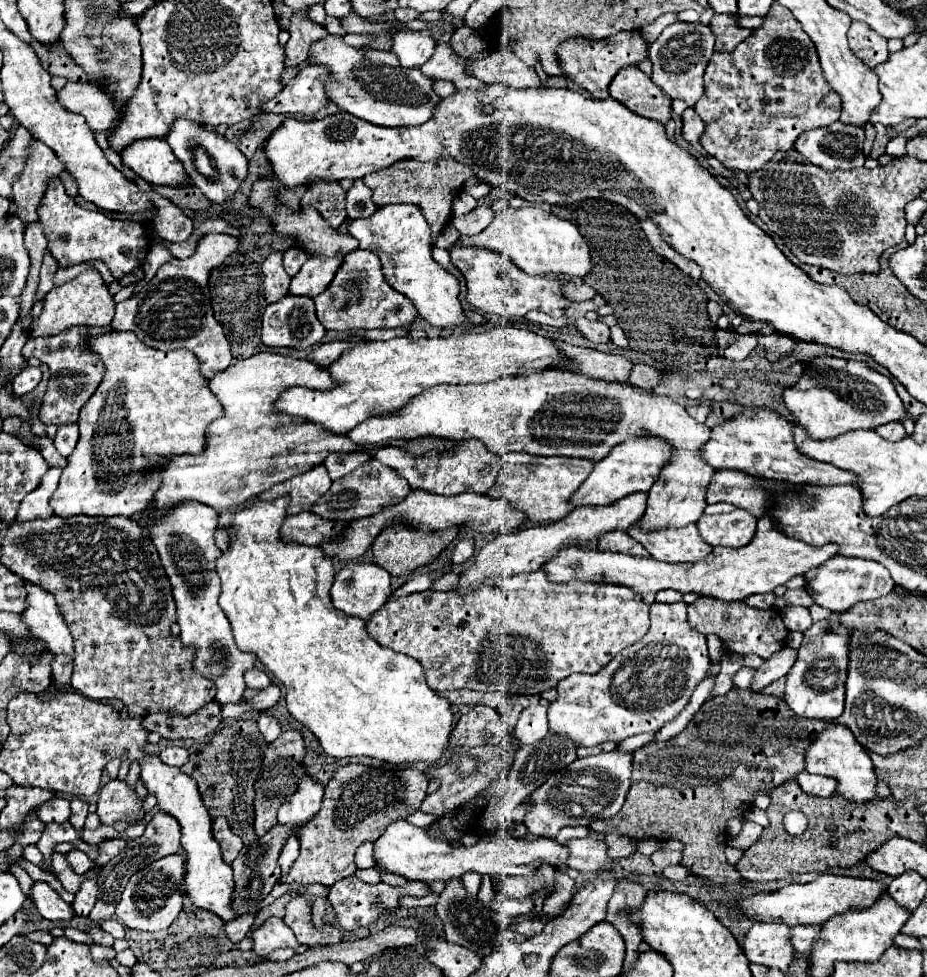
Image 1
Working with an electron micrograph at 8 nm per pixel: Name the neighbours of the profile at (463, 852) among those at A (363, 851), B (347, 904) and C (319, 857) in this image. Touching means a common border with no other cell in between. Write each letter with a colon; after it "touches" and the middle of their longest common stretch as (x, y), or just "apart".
A: touches (374, 853)
B: touches (418, 879)
C: touches (387, 827)

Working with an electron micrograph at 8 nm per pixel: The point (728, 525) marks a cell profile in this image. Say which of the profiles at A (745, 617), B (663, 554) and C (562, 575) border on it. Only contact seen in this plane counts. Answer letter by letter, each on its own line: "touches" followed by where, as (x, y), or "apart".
A: apart
B: touches (701, 536)
C: touches (741, 545)

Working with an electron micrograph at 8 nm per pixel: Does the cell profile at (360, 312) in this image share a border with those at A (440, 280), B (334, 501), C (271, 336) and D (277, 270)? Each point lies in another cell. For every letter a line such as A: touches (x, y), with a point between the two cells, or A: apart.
A: touches (388, 282)
B: apart
C: touches (316, 315)
D: apart

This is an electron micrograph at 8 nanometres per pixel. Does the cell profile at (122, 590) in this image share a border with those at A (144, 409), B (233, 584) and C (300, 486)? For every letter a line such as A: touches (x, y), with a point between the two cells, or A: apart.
A: touches (94, 515)
B: apart
C: apart

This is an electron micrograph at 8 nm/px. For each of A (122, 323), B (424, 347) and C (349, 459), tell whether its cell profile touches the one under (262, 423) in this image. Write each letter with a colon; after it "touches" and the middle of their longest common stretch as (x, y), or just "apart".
A: touches (221, 369)
B: touches (301, 417)
C: touches (339, 451)

